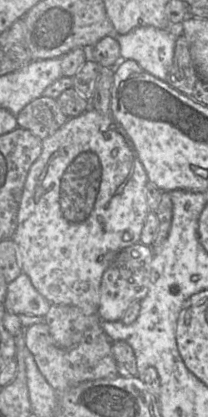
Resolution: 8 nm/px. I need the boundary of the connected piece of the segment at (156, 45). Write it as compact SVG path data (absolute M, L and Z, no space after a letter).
M153 26L137 27L125 35L113 34L120 45L120 56L123 60L134 60L140 67L154 77L167 81L174 62L177 31L180 27L158 29Z

